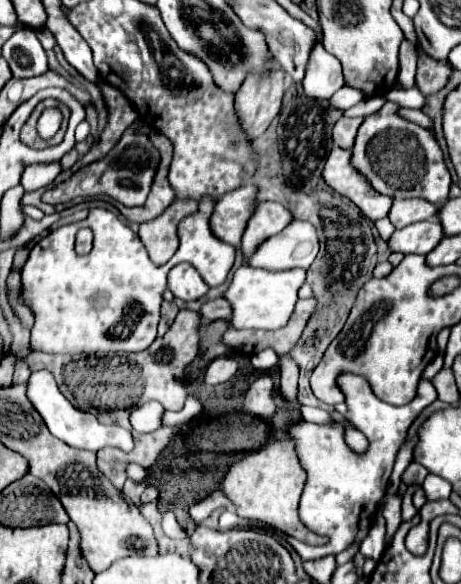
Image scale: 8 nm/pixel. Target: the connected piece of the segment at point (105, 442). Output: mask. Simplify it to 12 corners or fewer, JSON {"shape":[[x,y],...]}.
{"shape":[[50,372],[32,374],[28,398],[72,448],[126,448],[122,426],[76,410]]}

